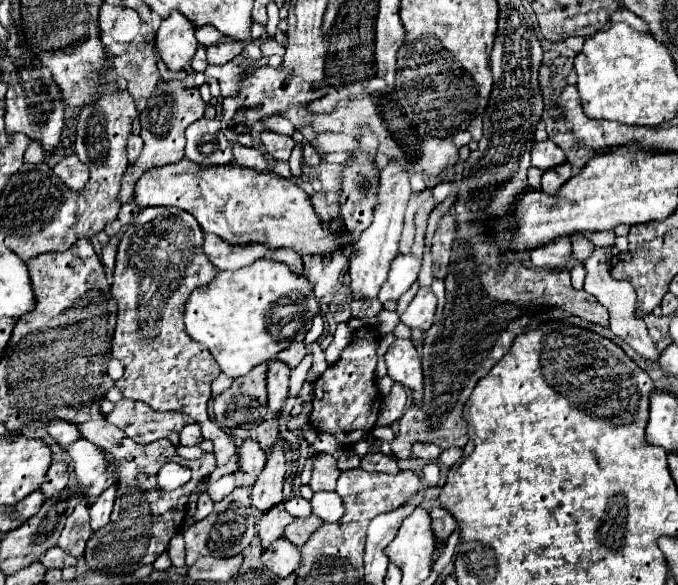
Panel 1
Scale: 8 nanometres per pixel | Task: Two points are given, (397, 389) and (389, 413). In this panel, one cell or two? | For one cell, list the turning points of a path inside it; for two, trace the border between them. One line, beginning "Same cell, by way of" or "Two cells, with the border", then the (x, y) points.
Same cell, by way of (393, 403)

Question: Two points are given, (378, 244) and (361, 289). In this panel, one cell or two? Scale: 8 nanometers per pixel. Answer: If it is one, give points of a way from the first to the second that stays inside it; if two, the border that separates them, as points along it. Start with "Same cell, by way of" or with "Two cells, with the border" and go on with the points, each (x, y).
Same cell, by way of (364, 289)

